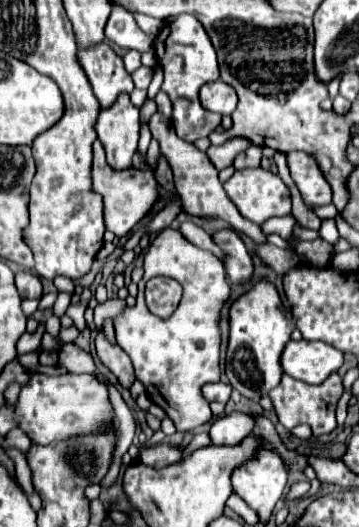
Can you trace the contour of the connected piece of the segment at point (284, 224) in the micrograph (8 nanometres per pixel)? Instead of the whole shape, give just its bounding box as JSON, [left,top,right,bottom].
[260,215,294,239]

